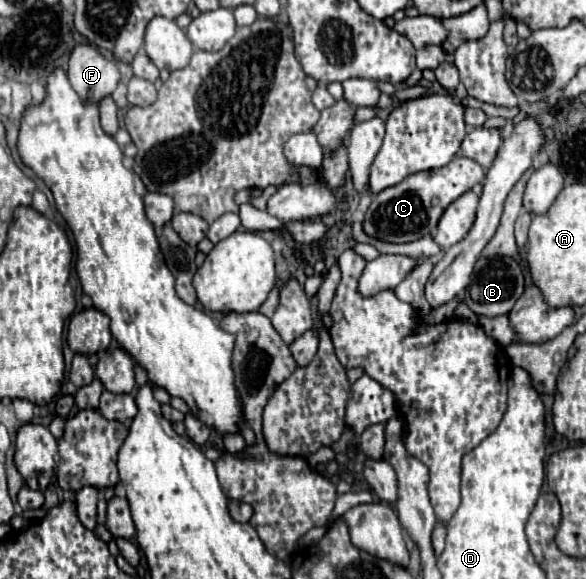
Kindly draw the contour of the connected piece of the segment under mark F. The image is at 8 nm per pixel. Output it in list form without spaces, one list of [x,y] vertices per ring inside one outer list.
[[[79,45],[71,53],[67,77],[81,101],[101,103],[115,91],[119,83],[119,69],[95,47]]]

